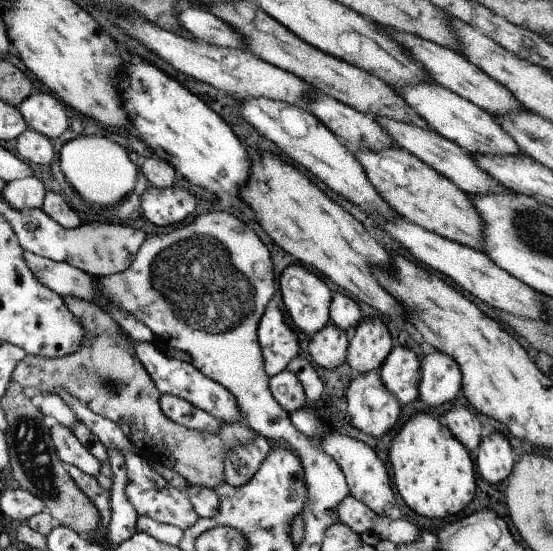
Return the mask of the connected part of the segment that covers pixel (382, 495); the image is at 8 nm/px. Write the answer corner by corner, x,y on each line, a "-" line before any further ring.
332,431
317,441
317,445
324,453
334,458
334,461
340,466
342,473
345,475
346,483
348,483
349,495
352,495
358,501
362,501
378,517
386,517
394,521
401,519
402,513
398,508
396,495
394,495
390,486
388,471
371,447
360,440
344,435
336,435

